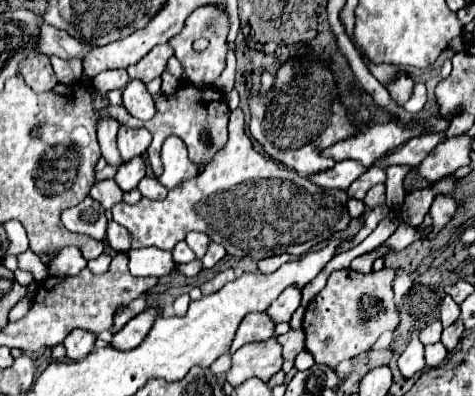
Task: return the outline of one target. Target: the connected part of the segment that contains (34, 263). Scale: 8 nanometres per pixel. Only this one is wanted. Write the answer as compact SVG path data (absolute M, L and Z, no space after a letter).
M29 250L17 256L17 264L19 264L21 270L27 270L27 272L35 274L35 280L37 282L39 280L45 280L45 276L49 274L47 268L45 268L45 264L39 260L39 256L35 252L29 252Z

